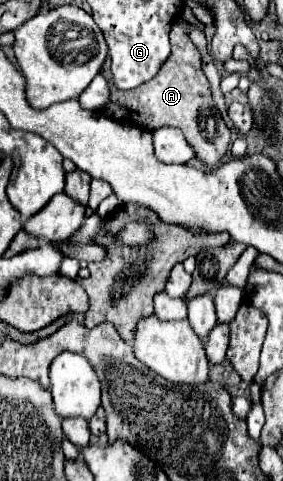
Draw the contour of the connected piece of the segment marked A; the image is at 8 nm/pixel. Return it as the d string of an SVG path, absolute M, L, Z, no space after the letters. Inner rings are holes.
M174 24L174 28L170 30L170 44L172 52L162 64L160 72L152 80L140 84L130 92L118 90L112 82L112 74L102 70L102 76L110 86L110 98L104 104L104 116L118 122L136 124L140 128L146 128L148 132L162 126L176 126L196 150L196 158L200 158L208 166L216 166L228 150L230 130L222 120L220 110L214 106L210 82L202 72L202 54L194 46L182 24Z

